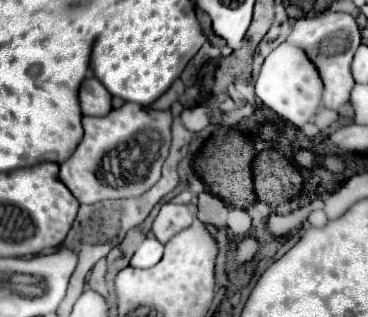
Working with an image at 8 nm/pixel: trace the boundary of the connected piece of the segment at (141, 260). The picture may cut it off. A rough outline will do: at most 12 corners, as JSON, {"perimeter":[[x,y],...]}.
{"perimeter":[[145,238],[131,258],[133,268],[151,268],[163,256],[163,244]]}

